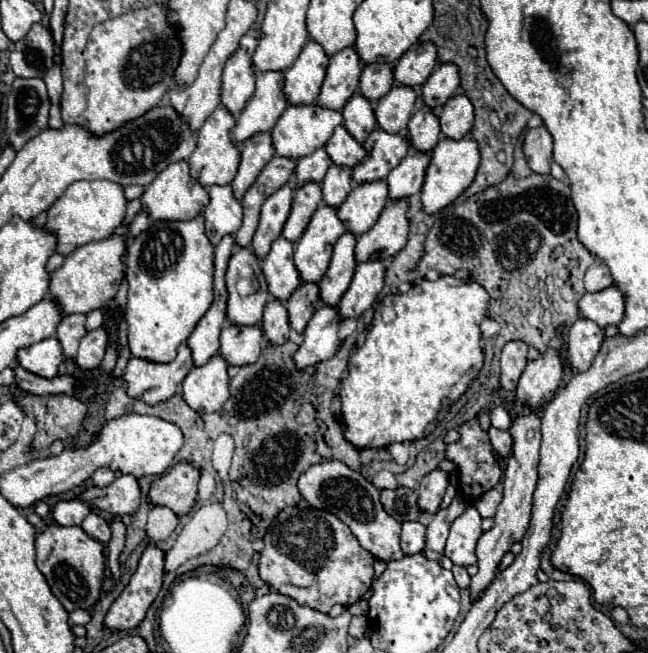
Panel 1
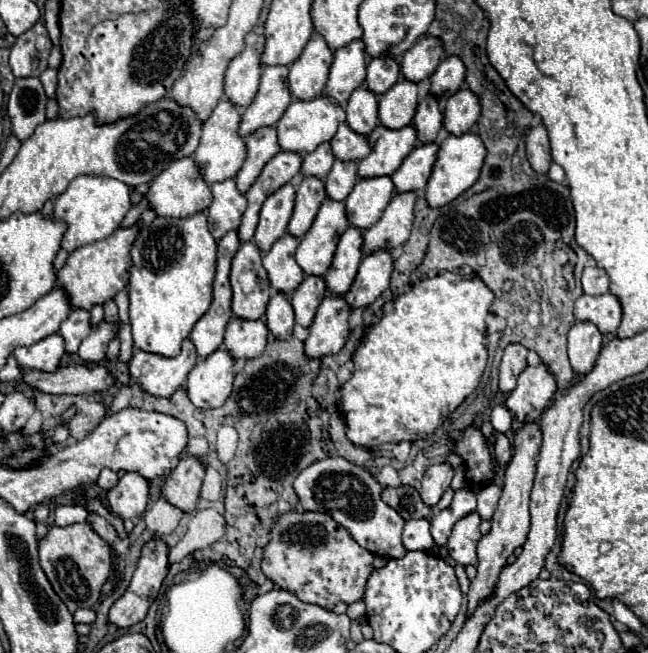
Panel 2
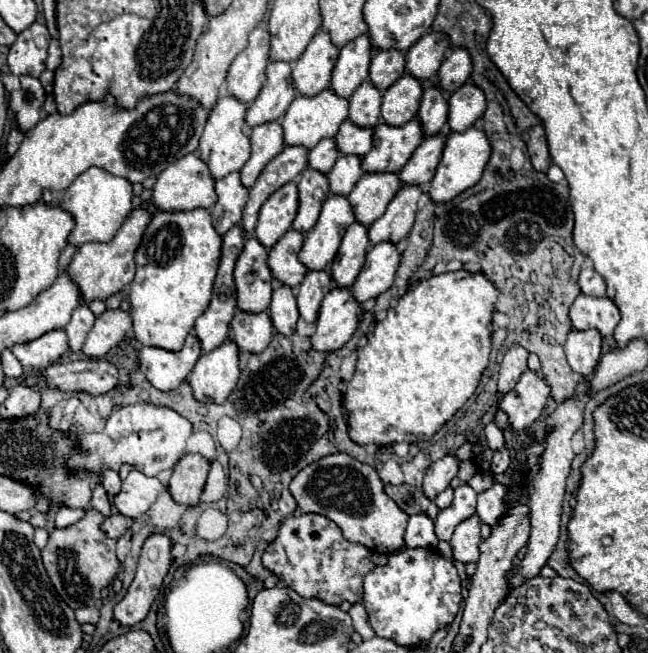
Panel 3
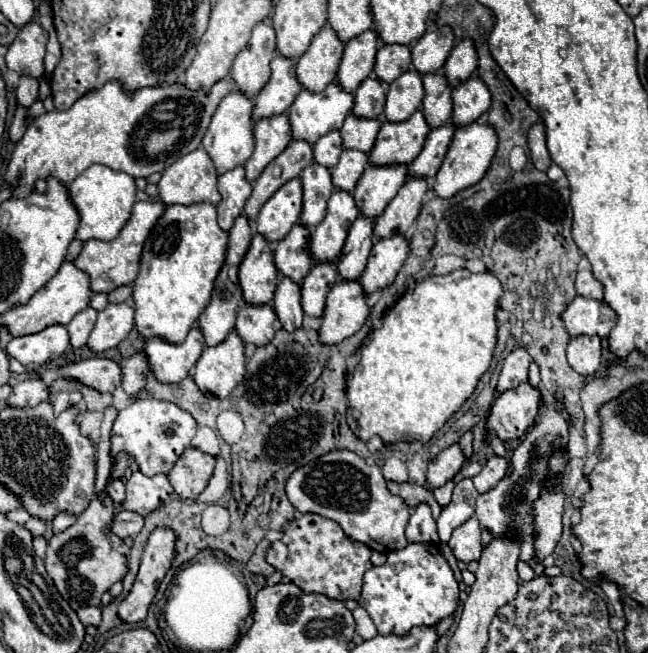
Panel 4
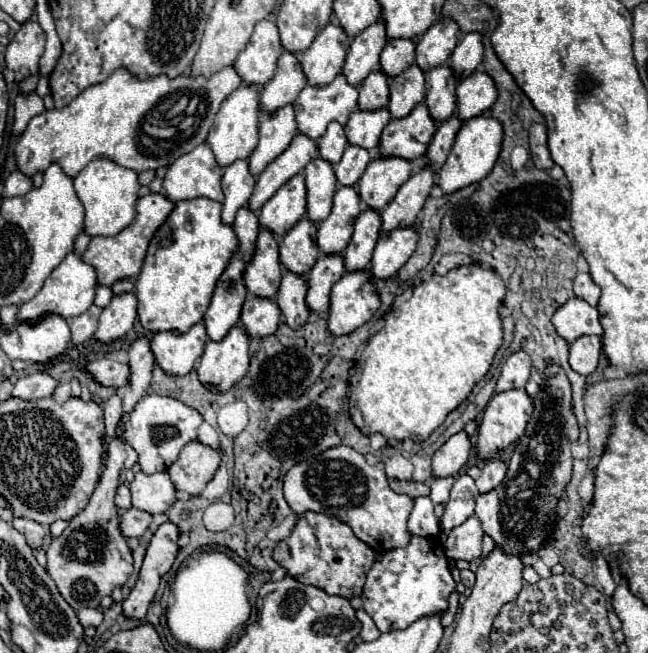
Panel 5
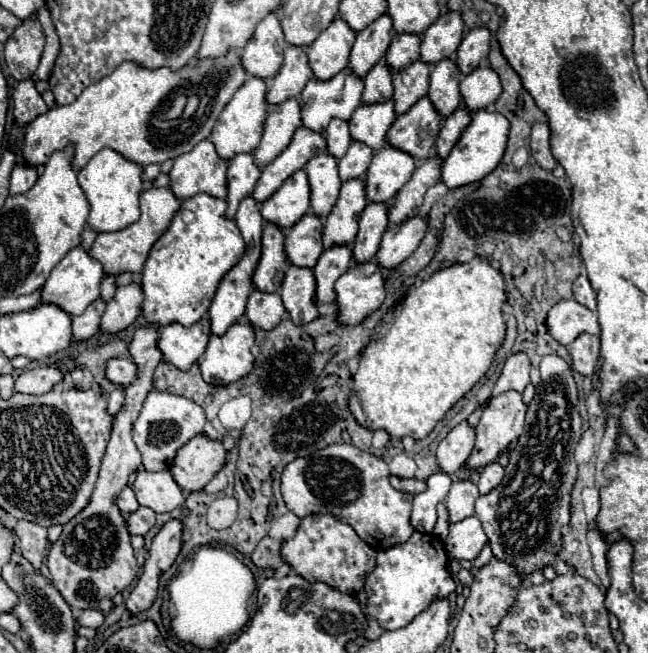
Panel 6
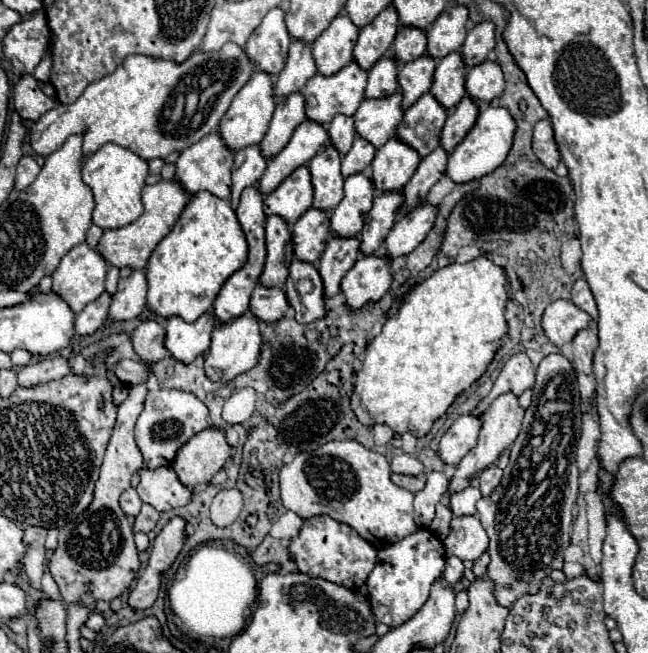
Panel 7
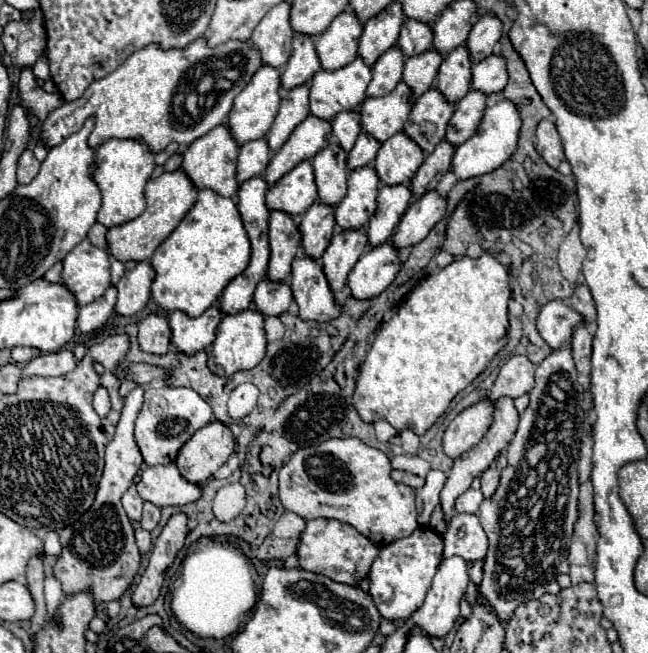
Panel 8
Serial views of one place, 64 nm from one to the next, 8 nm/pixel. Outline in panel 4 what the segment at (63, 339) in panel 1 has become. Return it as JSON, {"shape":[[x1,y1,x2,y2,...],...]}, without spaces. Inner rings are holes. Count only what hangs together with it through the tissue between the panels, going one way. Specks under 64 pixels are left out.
{"shape":[[86,308,72,318,72,322,66,326,72,348,80,348,88,342,88,336,96,324,96,316,98,316,98,312,94,308]]}

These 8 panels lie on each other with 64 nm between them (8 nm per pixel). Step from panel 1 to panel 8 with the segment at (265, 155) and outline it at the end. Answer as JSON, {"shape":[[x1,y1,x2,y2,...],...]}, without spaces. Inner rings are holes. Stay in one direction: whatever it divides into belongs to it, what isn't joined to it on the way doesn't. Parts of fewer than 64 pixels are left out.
{"shape":[[308,84,296,86,292,90,282,92,282,106,280,112,268,132,268,144,272,150,280,150,282,144,288,140,292,130,310,114,308,102]]}

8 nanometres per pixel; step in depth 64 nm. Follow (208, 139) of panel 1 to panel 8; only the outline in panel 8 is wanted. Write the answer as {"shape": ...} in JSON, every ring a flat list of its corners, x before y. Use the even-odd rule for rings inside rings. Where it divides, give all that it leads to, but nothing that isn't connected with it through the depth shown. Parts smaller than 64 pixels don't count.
{"shape":[[264,64,250,80,250,84,236,96,234,100,234,106,230,110,230,116,228,116,228,126,232,130,232,136,244,144,244,142,250,142,250,140,258,140,262,136,266,136,266,132,270,130,276,114,278,114,278,108,280,108,280,72,268,64]]}

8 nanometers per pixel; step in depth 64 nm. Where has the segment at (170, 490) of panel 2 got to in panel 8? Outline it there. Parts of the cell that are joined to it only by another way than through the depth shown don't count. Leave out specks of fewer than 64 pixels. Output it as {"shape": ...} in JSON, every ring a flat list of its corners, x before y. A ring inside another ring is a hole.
{"shape":[[214,420,202,426,178,452,180,474,194,484,204,484,230,458,236,442,232,430]]}

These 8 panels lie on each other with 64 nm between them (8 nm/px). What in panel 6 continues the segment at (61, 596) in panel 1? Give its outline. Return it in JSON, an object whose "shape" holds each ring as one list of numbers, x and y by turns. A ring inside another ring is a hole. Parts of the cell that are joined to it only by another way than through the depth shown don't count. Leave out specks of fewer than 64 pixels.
{"shape":[[142,326,136,330,130,342,130,354,134,364,138,366,138,380,126,388,124,406,114,418,112,436,102,458,100,476,92,492,92,500,80,514,76,514,68,524,64,524,58,542,52,544,48,552,46,566,52,574,52,582,62,594,62,598,68,602,68,606,76,610,98,608,98,602,102,598,114,598,118,592,126,590,138,574,138,562,130,544,128,524,122,518,120,508,116,506,116,498,118,492,128,486,128,476,136,472,142,464,140,452,132,442,132,422,138,418,144,398,152,388,152,372,162,362,162,354,156,346,158,338,160,332,156,326]]}

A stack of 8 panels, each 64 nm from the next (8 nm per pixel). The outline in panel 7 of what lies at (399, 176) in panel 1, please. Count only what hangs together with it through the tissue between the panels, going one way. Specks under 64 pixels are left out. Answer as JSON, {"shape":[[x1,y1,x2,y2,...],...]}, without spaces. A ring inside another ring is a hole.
{"shape":[[462,98,458,106,450,110,450,116,442,130,442,148,446,152,452,152,464,140,468,130,472,130,478,118,478,110,480,108,472,98]]}

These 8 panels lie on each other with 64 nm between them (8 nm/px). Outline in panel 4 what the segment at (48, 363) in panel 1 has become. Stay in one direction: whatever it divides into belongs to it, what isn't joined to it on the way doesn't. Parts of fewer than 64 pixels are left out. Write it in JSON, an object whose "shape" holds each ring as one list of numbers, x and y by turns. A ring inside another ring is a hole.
{"shape":[[52,324,36,334,24,334,12,338,6,346,6,354,22,362,24,366,42,366,52,358,64,354,68,344,70,342,66,326]]}

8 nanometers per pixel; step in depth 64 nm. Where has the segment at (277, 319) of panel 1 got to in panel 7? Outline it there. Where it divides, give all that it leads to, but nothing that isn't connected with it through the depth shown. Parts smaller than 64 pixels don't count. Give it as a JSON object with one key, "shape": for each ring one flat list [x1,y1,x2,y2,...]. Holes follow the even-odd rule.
{"shape":[[296,258,292,260,290,276,286,280,286,294,300,324,308,324,326,316,324,284,320,282,320,274,314,264,300,262]]}

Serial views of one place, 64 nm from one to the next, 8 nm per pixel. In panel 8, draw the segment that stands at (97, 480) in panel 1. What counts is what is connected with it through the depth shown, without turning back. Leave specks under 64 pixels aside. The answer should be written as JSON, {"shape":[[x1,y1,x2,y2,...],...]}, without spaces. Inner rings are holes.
{"shape":[[128,488,128,492,122,496,122,504,124,504,124,510,128,514,128,518,132,522,140,522,140,516,142,516,142,504,144,500,140,498,140,494,136,492,136,488]]}

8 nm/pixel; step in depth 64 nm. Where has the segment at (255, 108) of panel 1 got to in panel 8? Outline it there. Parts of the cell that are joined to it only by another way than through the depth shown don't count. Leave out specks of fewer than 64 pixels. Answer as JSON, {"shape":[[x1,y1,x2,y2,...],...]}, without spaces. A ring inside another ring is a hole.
{"shape":[[296,34,292,42,292,56,286,64,286,70,282,72,282,86,290,90,300,84,306,84,318,70,320,70,320,60,312,36]]}

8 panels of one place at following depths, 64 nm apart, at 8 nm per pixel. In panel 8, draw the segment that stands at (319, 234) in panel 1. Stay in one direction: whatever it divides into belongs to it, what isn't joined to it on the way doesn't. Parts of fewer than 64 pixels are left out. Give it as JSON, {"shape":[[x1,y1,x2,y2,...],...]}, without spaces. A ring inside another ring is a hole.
{"shape":[[362,166,348,176,348,194,336,206,336,224,344,230,362,228,376,210,378,174,374,166]]}

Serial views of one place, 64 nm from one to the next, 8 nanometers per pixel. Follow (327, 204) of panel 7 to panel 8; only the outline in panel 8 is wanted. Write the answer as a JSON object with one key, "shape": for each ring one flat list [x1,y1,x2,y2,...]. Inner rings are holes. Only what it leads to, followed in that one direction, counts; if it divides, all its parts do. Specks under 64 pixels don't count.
{"shape":[[328,144,312,158,314,176,318,184,318,196,322,204,336,206,346,196,346,152,340,144]]}

